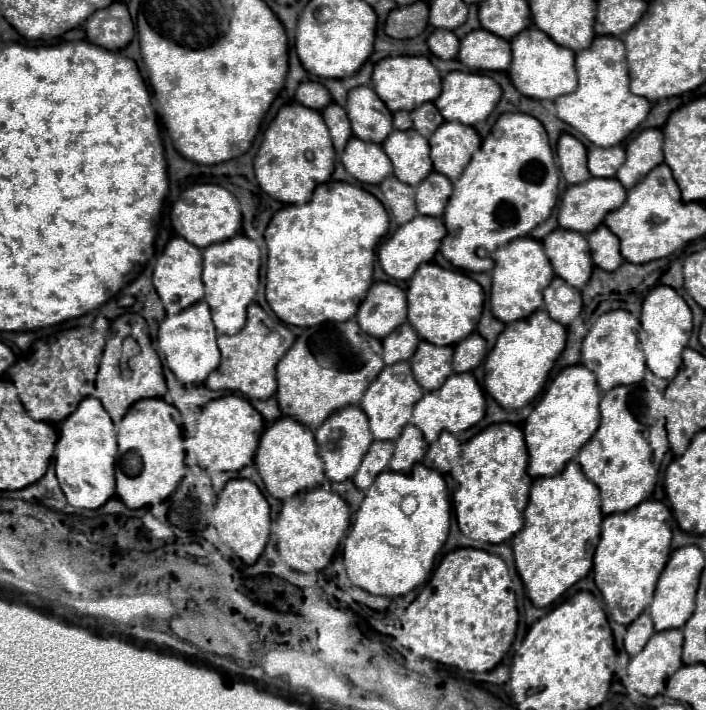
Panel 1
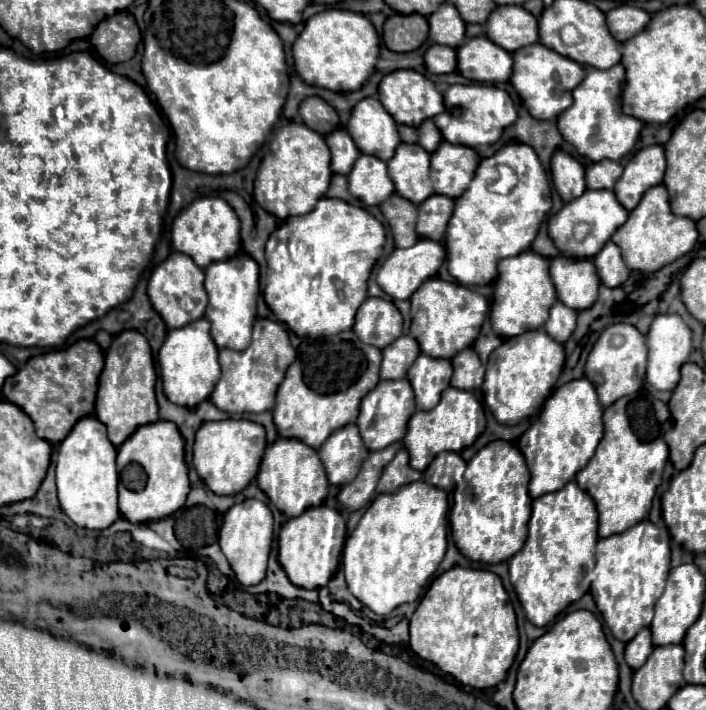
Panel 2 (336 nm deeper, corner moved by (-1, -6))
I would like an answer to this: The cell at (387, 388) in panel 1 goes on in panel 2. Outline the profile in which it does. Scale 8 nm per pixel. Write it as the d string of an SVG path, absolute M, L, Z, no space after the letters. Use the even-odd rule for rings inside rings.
M407 379L399 381L379 381L373 391L369 391L361 401L361 413L357 419L359 433L369 451L379 451L395 441L401 441L411 415L415 413L415 397L411 391L411 383Z

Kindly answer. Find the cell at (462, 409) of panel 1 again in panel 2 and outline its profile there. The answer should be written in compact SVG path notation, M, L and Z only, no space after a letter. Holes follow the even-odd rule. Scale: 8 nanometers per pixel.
M449 387L447 391L443 391L437 407L433 407L431 411L417 411L411 417L407 435L403 437L405 449L409 453L409 465L417 471L425 471L427 465L435 459L435 455L443 451L459 453L465 447L473 445L483 431L485 431L485 411L481 403L475 399L475 395L469 391Z

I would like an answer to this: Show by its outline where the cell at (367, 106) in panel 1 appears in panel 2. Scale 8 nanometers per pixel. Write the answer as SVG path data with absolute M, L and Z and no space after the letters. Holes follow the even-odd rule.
M367 97L353 107L347 131L361 153L375 155L383 161L389 161L401 143L397 123L387 115L379 99L373 97Z

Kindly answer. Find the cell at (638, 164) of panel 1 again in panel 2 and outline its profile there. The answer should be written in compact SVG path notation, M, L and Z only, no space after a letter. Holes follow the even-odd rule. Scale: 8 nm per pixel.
M661 145L643 147L625 165L623 175L615 183L615 195L619 203L633 211L649 187L661 185L665 175L665 153Z

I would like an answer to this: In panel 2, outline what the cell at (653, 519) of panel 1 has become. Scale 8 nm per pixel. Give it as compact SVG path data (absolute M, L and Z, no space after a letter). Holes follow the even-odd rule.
M651 521L637 523L635 527L629 527L627 531L619 535L611 535L607 539L597 541L597 565L593 569L593 583L591 583L591 595L595 599L595 605L599 613L603 615L603 621L607 623L609 631L613 633L615 639L629 643L643 627L651 625L653 619L653 607L659 595L663 593L663 583L669 575L671 548L669 545L669 535L665 527L657 527Z

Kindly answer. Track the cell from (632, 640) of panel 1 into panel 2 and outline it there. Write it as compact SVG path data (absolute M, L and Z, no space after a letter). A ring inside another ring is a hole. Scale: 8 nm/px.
M641 629L633 641L627 643L625 647L625 661L631 669L639 669L647 657L651 655L653 651L653 643L651 643L651 633L649 629Z

